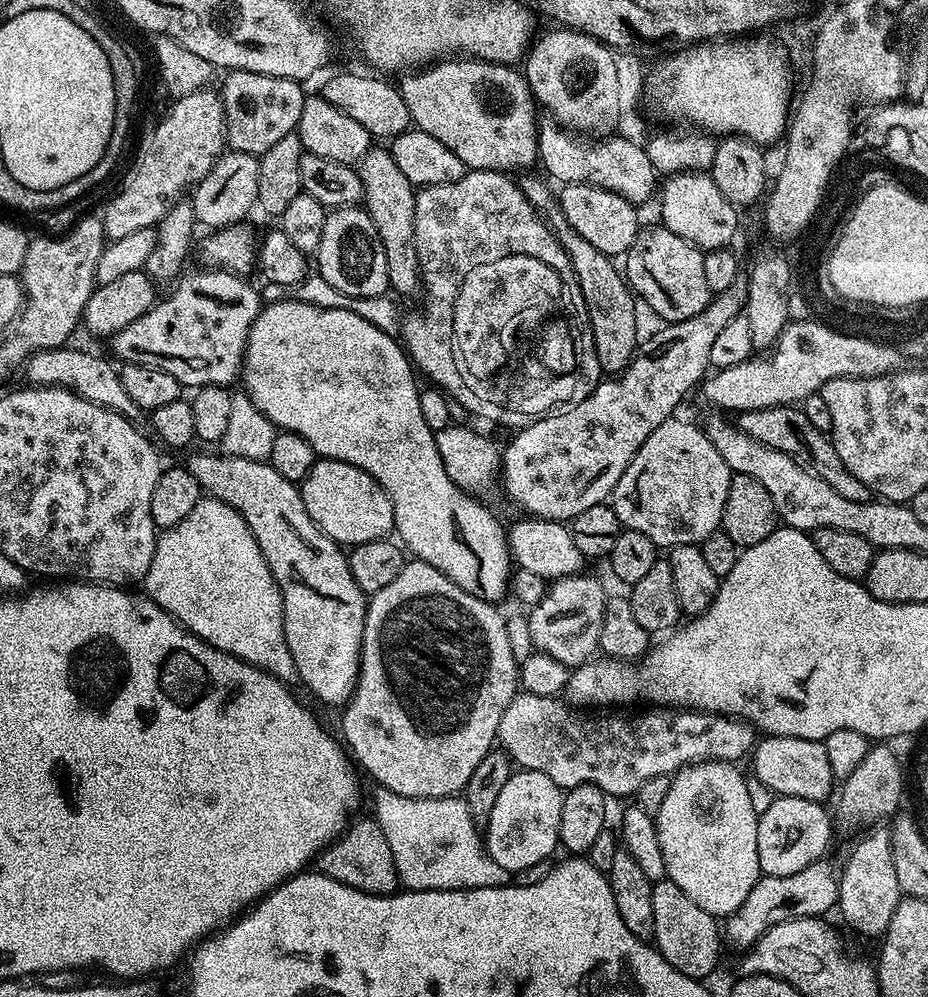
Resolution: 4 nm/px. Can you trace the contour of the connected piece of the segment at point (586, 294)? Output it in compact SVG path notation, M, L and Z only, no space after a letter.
M528 174L525 180L519 181L526 198L536 207L537 212L544 217L549 228L556 234L556 240L564 247L564 252L570 258L572 269L576 275L578 286L582 290L582 298L586 306L586 314L590 322L590 330L594 338L594 350L601 369L608 374L619 374L636 356L638 335L636 336L636 304L637 297L628 286L628 281L622 275L617 261L611 256L602 254L602 250L594 250L570 222L562 214L554 192L551 192L538 177Z

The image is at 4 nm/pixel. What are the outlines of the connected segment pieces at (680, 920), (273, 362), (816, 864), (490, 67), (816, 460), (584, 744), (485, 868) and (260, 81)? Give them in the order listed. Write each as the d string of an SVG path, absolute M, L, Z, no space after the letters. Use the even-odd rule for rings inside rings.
M667 878L655 881L652 886L652 893L654 894L654 934L652 935L654 947L660 951L662 958L666 958L666 962L670 962L670 966L674 966L674 970L678 970L695 980L707 981L709 979L707 976L715 970L716 963L720 960L722 928L721 925L720 928L716 925L719 924L717 917L702 910L702 906L697 906L679 886L674 886L674 882Z
M285 298L283 300L274 300L268 303L265 303L263 307L261 307L260 313L256 315L256 321L252 324L252 329L250 330L250 334L248 335L248 345L246 346L246 350L244 351L244 367L242 369L242 384L244 380L244 386L242 386L243 391L247 393L250 399L253 400L254 406L258 408L269 419L269 422L274 424L277 429L293 432L294 434L298 434L302 438L306 438L306 442L310 442L310 446L315 450L317 457L326 459L326 460L337 460L338 462L346 462L347 464L353 464L354 466L358 466L362 470L366 470L366 474L370 474L370 478L374 478L380 485L382 486L382 490L386 495L390 498L390 502L392 503L392 509L394 510L394 532L398 537L399 543L403 545L405 549L415 559L421 560L422 562L426 562L430 566L434 566L437 568L439 572L442 574L446 574L446 578L450 578L450 582L454 582L458 586L462 586L462 590L466 590L470 594L474 594L478 598L482 598L483 600L491 600L493 602L500 602L500 599L505 595L506 597L510 592L510 577L514 572L514 561L512 558L512 553L508 550L508 534L505 528L505 525L500 525L500 520L495 516L494 513L491 512L490 509L487 508L484 504L479 504L477 497L475 495L469 494L464 491L464 489L459 488L457 484L454 482L450 482L450 474L446 474L446 466L442 466L442 458L438 455L438 446L436 445L436 433L430 430L430 426L426 426L426 422L422 418L422 406L420 405L420 394L421 389L419 387L416 388L416 376L417 373L414 371L414 365L405 349L402 347L401 341L397 339L393 333L384 332L378 326L374 326L369 320L366 318L362 318L358 315L357 312L352 312L349 308L320 308L316 304L307 304L306 302L302 302L297 298Z
M827 859L815 860L806 866L806 870L798 870L798 874L785 876L761 875L760 881L746 894L746 902L738 906L738 910L726 920L726 940L739 950L747 950L770 930L770 926L778 926L778 922L797 920L803 916L827 917L827 912L837 907L840 898L840 882L837 869L828 865Z
M445 58L401 75L398 87L410 110L413 125L438 138L438 142L442 142L442 146L447 146L453 154L458 154L465 169L516 174L519 168L532 170L535 169L532 167L537 167L540 158L536 116L538 105L523 71L506 64L492 64L488 60Z
M783 404L773 408L751 408L748 412L739 413L734 423L750 438L794 458L794 462L822 478L822 482L842 494L842 498L850 498L850 502L870 502L874 499L871 490L858 478L854 478L850 470L846 470L842 458L838 458L838 450L834 450L831 435L816 429L810 423L810 418L806 418L803 407Z
M523 690L506 706L502 722L498 722L496 739L499 747L507 752L513 765L526 772L544 772L561 790L574 786L593 784L604 792L605 796L635 797L642 782L650 778L672 776L687 764L696 764L700 760L726 760L740 762L754 747L754 729L751 724L741 722L735 716L726 716L719 712L703 710L648 710L631 720L628 716L587 716L587 711L573 706L563 699L551 702ZM548 716L552 719L552 744L548 744Z
M377 787L375 789L376 797L372 800L374 819L380 825L382 834L386 834L386 842L390 845L390 854L394 854L394 866L400 879L401 885L405 889L413 892L422 890L462 890L463 888L503 888L509 883L510 874L498 862L494 862L488 856L488 853L482 843L481 833L478 831L474 818L470 814L470 806L464 801L463 795L443 796L442 798L410 798L409 796L394 796L389 794L385 788Z
M246 70L229 71L224 85L218 88L224 107L226 144L231 151L249 152L257 158L264 155L274 142L296 132L302 118L302 106L306 95L305 85L290 78L270 78L266 74L254 74Z

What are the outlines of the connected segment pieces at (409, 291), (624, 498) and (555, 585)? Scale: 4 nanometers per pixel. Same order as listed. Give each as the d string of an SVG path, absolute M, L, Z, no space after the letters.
M384 146L369 148L368 153L360 159L358 171L364 191L362 207L374 222L378 238L382 238L382 250L386 250L388 287L397 297L412 296L415 292L417 295L422 288L414 232L414 202L417 189L410 182L410 178L406 178L406 174L398 170L398 162L394 162L391 151Z
M673 418L662 422L646 442L634 454L630 466L622 470L622 478L618 478L618 486L614 486L610 503L614 514L618 514L618 522L627 531L646 534L650 542L661 549L671 550L679 544L703 544L712 532L721 527L720 519L726 506L726 494L730 490L730 482L734 475L726 466L722 454L714 450L707 431L687 424L681 418Z
M589 574L567 576L547 585L544 597L527 613L532 647L557 659L569 670L587 664L597 655L602 634L602 610L606 591Z

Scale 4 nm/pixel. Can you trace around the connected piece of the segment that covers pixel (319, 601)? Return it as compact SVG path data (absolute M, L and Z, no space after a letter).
M200 452L186 461L186 467L194 478L198 478L201 489L211 499L221 500L228 504L250 526L266 562L270 566L276 585L280 588L280 597L284 603L284 633L286 646L294 658L296 676L324 704L347 704L356 689L356 679L360 676L360 651L362 650L362 634L364 619L368 609L366 593L354 582L354 574L350 574L350 566L345 549L323 532L306 514L306 506L300 497L297 485L286 482L274 466L262 460L247 460L227 454L207 456Z

